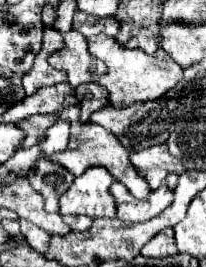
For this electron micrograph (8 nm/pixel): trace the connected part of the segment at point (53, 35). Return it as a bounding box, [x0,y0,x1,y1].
[23,27,67,95]

